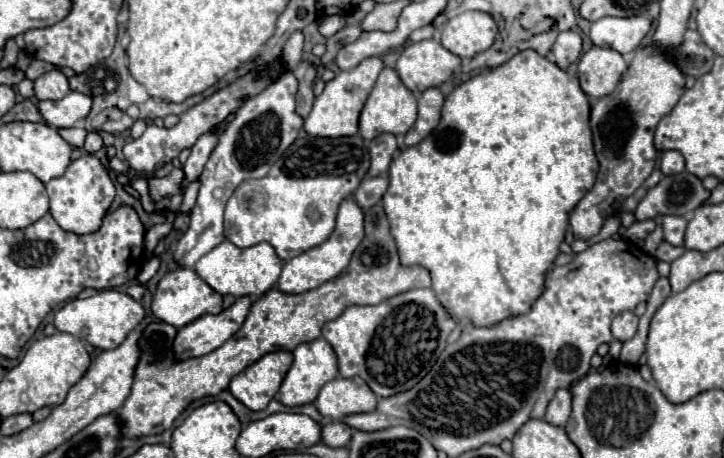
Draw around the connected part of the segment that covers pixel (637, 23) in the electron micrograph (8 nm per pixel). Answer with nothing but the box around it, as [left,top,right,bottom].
[590,16,650,56]

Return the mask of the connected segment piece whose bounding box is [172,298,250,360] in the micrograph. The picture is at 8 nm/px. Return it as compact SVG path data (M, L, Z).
M238 298L228 310L222 310L216 316L200 316L198 320L182 326L172 342L174 358L198 358L220 348L242 326L248 310L250 298Z

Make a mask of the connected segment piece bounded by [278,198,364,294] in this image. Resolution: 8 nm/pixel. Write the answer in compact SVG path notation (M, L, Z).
M346 198L340 204L338 218L336 218L336 228L334 228L332 236L324 244L320 244L316 248L310 248L306 252L302 252L300 256L288 260L282 268L278 288L286 294L302 294L302 292L318 288L324 282L336 278L350 264L350 258L352 258L354 250L358 248L358 244L362 242L362 238L364 238L364 214L362 214L362 210L360 210L360 206L356 204L354 198Z

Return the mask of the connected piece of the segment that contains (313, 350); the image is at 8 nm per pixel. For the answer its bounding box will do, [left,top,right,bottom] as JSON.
[278,338,338,406]

